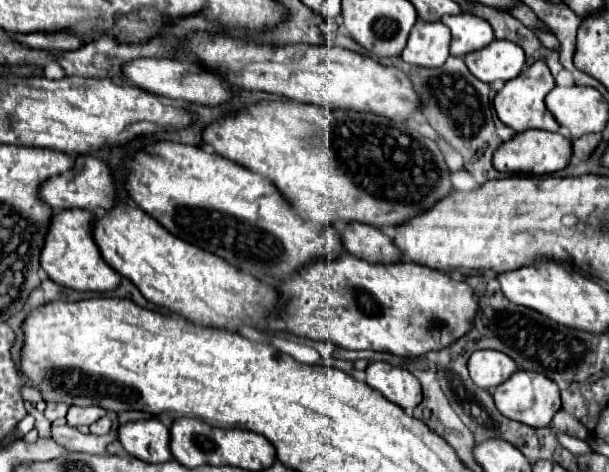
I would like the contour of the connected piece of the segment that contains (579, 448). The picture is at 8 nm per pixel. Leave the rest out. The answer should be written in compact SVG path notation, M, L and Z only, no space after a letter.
M555 430L555 436L559 438L559 444L563 448L567 448L569 452L573 452L573 454L587 454L587 452L591 452L591 448L589 448L589 444L585 440L579 440L579 438L569 436L565 432L559 432L559 430Z

